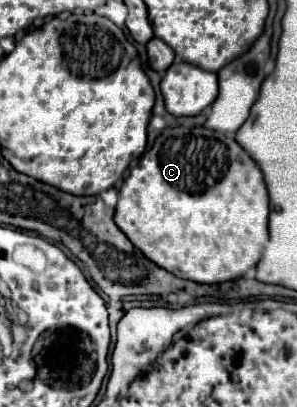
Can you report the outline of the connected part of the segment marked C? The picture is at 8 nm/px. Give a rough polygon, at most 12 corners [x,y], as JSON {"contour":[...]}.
{"contour":[[169,127],[115,223],[181,279],[247,275],[267,243],[259,165]]}

